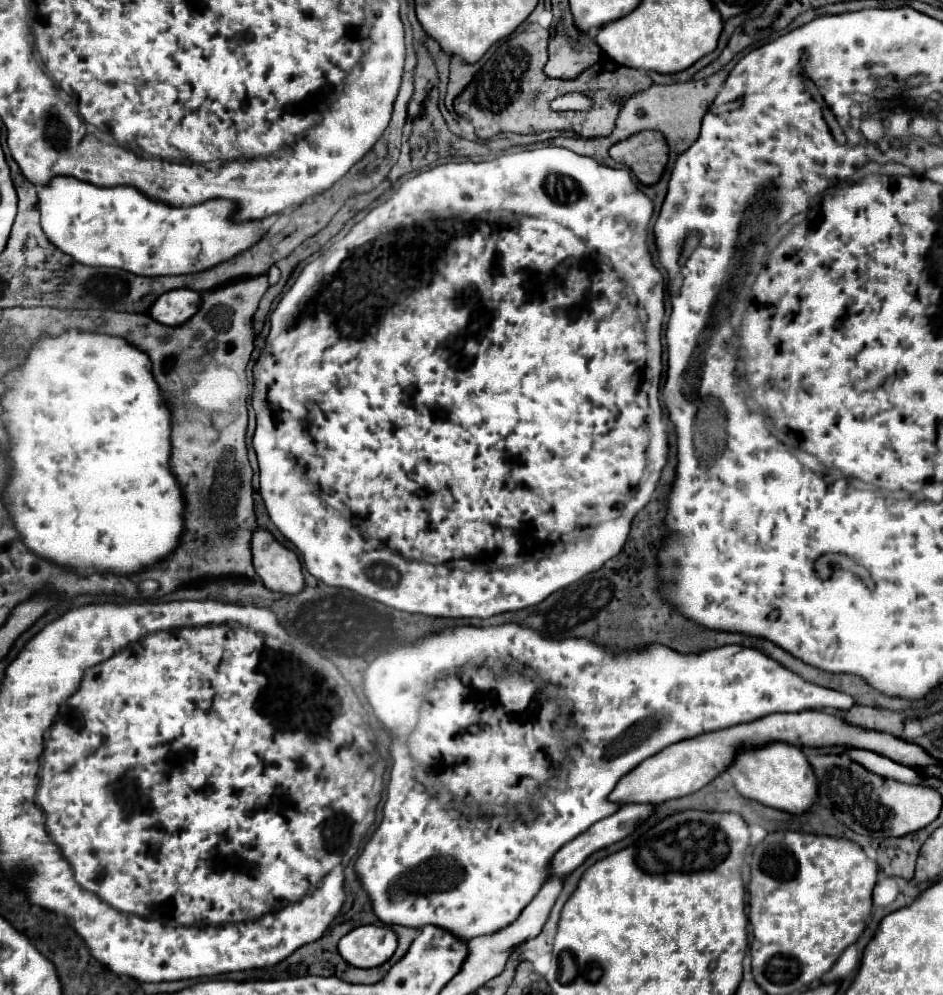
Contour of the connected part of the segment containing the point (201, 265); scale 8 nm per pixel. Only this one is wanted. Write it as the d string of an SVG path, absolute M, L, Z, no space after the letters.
M57 175L57 179L51 179L51 183L47 183L45 187L37 187L37 193L39 193L39 211L41 211L43 231L45 231L45 235L49 235L53 245L57 245L61 251L69 253L79 263L93 265L93 267L125 269L125 271L135 273L135 275L155 277L155 275L187 275L193 271L205 271L209 267L215 267L217 263L225 263L225 259L233 259L233 255L239 255L241 251L247 251L247 247L253 247L253 243L257 243L257 239L261 239L261 235L265 233L263 221L229 223L229 215L233 215L233 203L229 203L229 199L209 199L209 203L197 203L197 207L165 207L165 203L153 203L153 199L141 195L141 191L137 191L135 187L125 187L125 185L121 185L121 187L97 187L97 185L83 183L79 179L65 177L65 175Z

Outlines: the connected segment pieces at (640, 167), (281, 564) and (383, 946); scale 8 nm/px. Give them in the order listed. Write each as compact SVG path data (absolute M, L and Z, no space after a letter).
M645 131L613 145L611 159L625 165L643 185L653 185L661 179L667 163L667 143L661 133Z
M257 529L257 533L253 533L251 549L255 571L267 589L285 595L297 595L305 589L299 557L277 543L269 531Z
M361 925L339 943L341 957L353 967L379 967L397 949L397 937L385 925Z

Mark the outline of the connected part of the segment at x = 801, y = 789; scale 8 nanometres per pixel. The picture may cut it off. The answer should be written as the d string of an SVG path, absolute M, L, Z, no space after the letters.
M769 743L769 747L753 749L753 751L741 751L737 755L735 763L727 771L733 777L735 789L761 805L801 815L811 811L811 807L817 803L817 777L809 761L805 759L803 751L789 743Z

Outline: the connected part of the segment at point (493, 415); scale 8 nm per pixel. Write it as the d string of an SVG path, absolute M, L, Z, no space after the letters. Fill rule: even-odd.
M563 147L518 151L481 163L443 158L428 166L427 171L416 170L393 183L388 190L389 196L393 189L397 188L397 191L373 207L345 239L336 241L307 264L295 285L283 295L271 313L271 331L265 349L253 367L253 395L259 391L267 399L267 403L263 399L253 399L256 413L253 449L257 451L261 497L267 513L275 527L301 551L305 567L313 577L331 587L345 587L361 597L377 599L399 611L425 613L431 617L491 617L537 605L551 593L597 571L607 559L615 557L629 535L631 519L637 515L635 511L643 509L650 501L661 477L661 469L667 463L668 434L663 425L658 387L663 369L663 277L653 265L645 243L653 203L637 189L627 169L609 169L591 157L577 155ZM376 258L385 260L385 271L373 271ZM337 511L349 517L355 525L367 525L367 531L377 539L357 529L349 519L337 515Z

